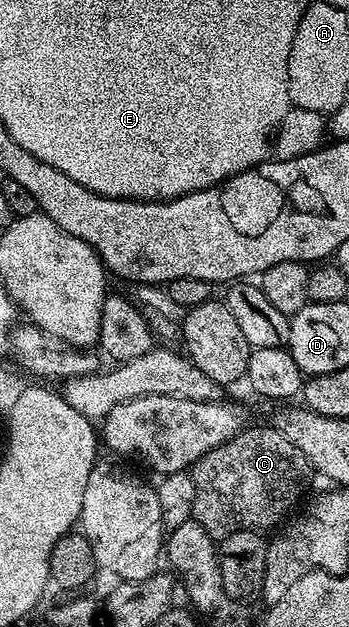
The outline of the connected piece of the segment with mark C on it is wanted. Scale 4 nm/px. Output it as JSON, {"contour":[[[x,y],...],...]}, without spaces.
{"contour":[[[272,424],[242,428],[227,443],[207,451],[191,466],[195,483],[192,520],[198,521],[214,539],[235,531],[266,531],[286,520],[289,508],[305,489],[305,472],[311,466],[305,456]]]}

